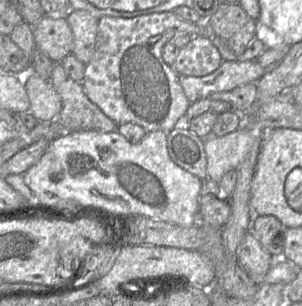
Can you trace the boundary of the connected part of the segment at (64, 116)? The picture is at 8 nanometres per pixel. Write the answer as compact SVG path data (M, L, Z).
M54 62L53 64L51 83L61 98L62 108L56 120L65 132L111 132L117 130L117 125L88 99L83 91L82 84L70 78L60 62Z

